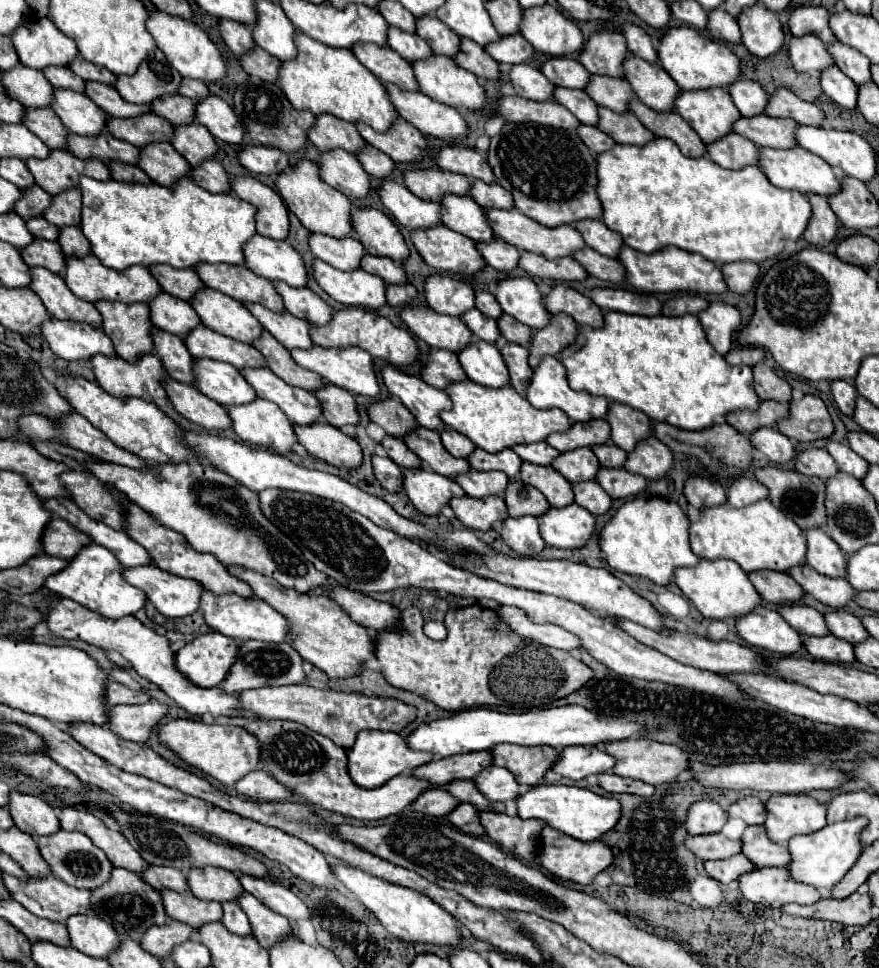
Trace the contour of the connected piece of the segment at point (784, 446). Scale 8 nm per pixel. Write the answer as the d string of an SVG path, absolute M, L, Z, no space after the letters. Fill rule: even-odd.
M764 426L764 428L754 430L750 434L750 440L752 440L752 446L764 452L774 464L784 464L792 460L796 454L792 442L784 434L780 434L774 426Z

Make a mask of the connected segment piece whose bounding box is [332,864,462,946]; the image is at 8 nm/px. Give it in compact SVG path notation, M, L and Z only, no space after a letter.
M334 864L332 872L334 872L336 880L348 892L352 892L382 922L382 926L390 934L396 934L398 938L404 938L410 942L432 942L432 944L460 946L462 932L460 932L460 928L456 928L456 920L446 910L440 910L440 906L436 906L436 902L432 902L428 896L424 896L416 890L398 886L398 884L384 882L382 878L374 878L372 874L356 870L348 864Z

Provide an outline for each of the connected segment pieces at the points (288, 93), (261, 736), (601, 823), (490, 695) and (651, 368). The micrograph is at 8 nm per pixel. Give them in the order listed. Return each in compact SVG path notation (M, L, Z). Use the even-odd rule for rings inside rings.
M296 32L298 54L294 60L284 60L278 70L276 84L282 88L284 96L296 110L310 110L312 114L334 114L346 122L364 122L376 132L390 130L392 122L398 118L394 106L390 106L388 94L382 82L368 72L350 50L332 50L302 32Z
M248 720L246 726L262 744L260 768L270 772L278 782L286 784L296 796L302 796L306 802L320 806L324 810L338 812L342 816L358 818L358 820L380 820L392 814L400 814L408 808L424 790L436 788L434 784L414 778L410 772L392 778L384 786L376 790L360 788L352 782L348 774L348 756L346 750L336 746L332 740L300 726L298 722L282 722L282 720Z
M534 786L528 788L518 800L518 816L520 818L538 818L544 820L548 826L570 834L576 840L582 842L592 842L592 840L600 840L602 834L606 834L608 830L612 830L620 816L622 816L622 808L620 802L614 796L598 796L586 788L578 788L578 786Z
M478 604L450 610L450 616L446 616L448 638L442 642L430 640L422 626L420 608L406 608L402 612L402 630L376 634L376 658L384 666L384 678L394 688L414 692L448 712L476 706L508 710L544 708L580 690L594 676L574 654L564 650L560 654L548 646L522 640L500 622L494 610ZM508 654L514 654L514 660L504 660Z
M604 312L602 328L580 328L572 346L560 352L558 360L566 368L568 386L572 390L588 390L590 394L642 410L648 418L668 422L684 430L702 430L716 418L734 410L756 410L760 398L752 386L752 368L728 364L708 344L706 334L696 316L632 316L624 312Z

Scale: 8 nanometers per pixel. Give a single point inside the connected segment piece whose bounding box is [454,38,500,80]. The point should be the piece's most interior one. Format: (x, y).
(472, 57)

